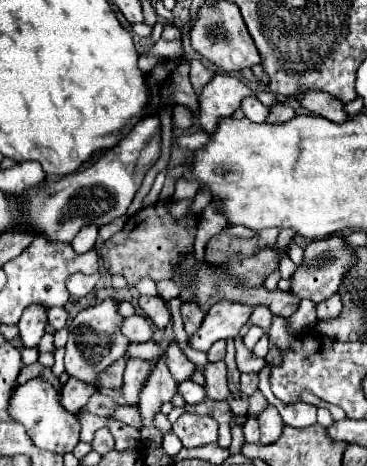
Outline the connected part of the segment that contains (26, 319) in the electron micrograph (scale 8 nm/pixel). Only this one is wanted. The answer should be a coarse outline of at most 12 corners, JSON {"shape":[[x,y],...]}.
{"shape":[[27,307],[17,324],[25,347],[37,347],[47,309]]}

